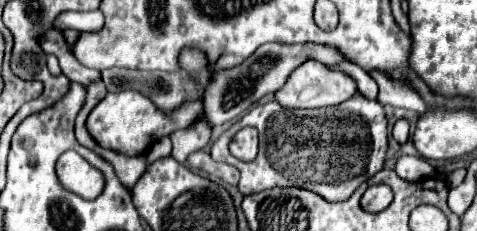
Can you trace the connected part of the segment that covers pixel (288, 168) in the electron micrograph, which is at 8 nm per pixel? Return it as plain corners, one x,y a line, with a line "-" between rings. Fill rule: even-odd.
354,94
338,106
316,110
290,110
282,108
276,100
264,106
258,104
212,144
210,154
216,162
226,162
240,170
238,190
242,194
256,194
272,186
300,186
320,194
328,202
336,202
346,200
356,186
382,170
386,150
388,132
382,104
-
244,126
254,126
260,136
260,150
254,162
240,162
228,150
230,140

